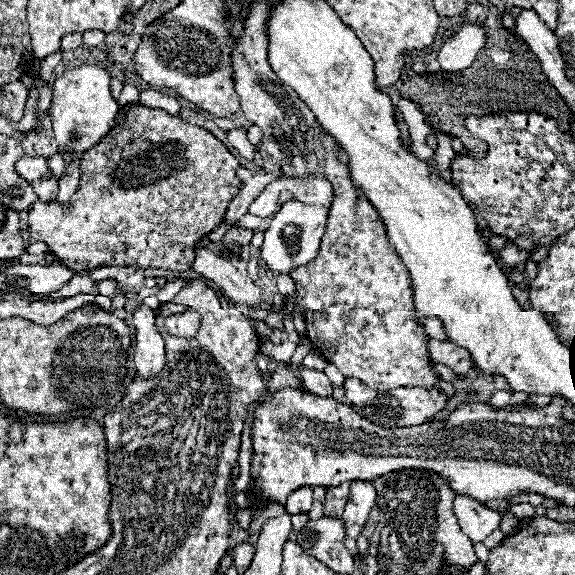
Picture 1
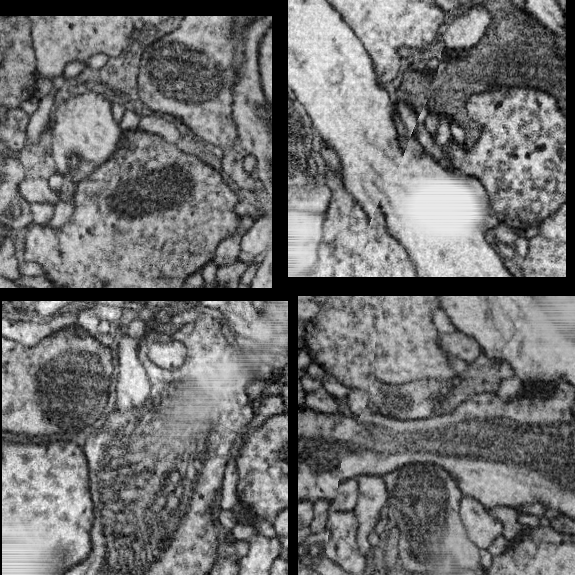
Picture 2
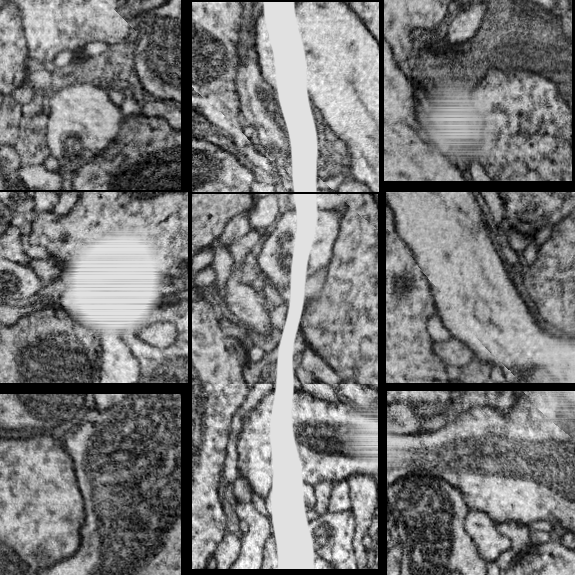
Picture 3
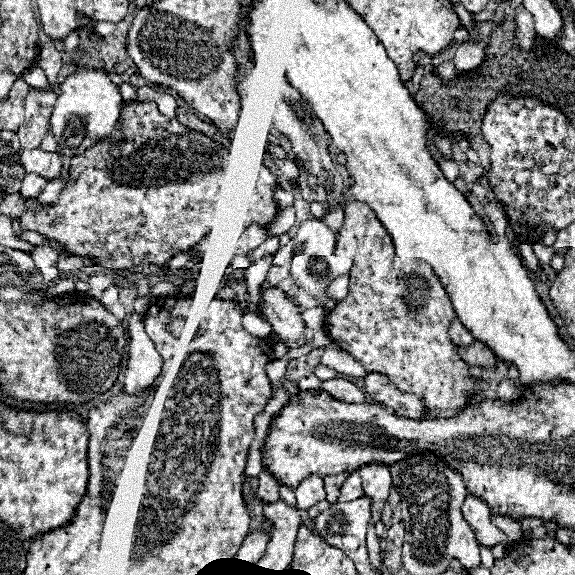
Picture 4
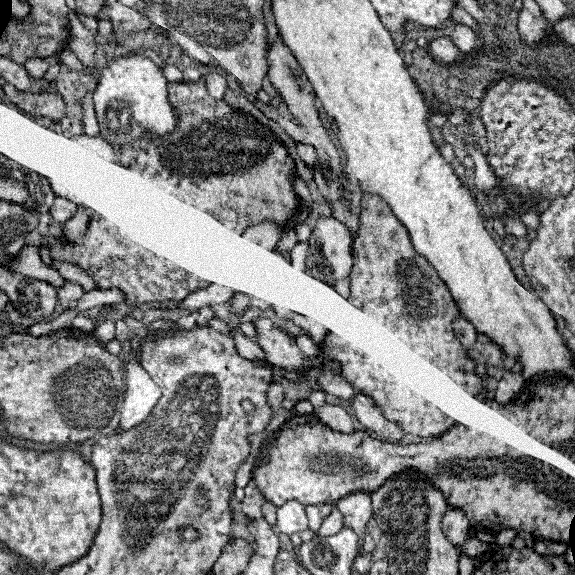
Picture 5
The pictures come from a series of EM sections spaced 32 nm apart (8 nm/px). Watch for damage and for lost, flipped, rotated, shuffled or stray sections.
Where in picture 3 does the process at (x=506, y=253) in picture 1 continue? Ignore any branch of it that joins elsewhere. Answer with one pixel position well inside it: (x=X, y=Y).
(x=517, y=242)

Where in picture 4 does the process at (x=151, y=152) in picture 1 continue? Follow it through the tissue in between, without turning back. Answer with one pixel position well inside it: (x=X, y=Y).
(x=131, y=205)

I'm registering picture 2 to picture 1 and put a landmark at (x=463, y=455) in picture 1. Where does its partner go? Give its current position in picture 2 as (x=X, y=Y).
(x=470, y=454)

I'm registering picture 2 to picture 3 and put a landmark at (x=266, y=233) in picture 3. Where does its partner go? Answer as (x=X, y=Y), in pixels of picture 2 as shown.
(x=258, y=261)

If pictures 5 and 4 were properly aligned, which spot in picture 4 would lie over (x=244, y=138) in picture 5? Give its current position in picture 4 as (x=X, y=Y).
(x=198, y=152)

